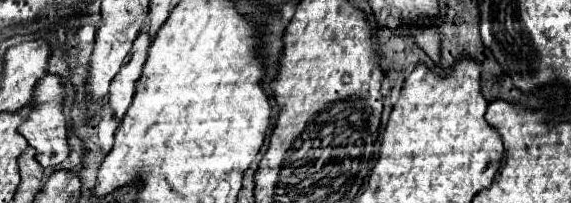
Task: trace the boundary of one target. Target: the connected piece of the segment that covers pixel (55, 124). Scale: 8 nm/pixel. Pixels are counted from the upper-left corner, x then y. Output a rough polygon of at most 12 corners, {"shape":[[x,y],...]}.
{"shape":[[37,81],[19,131],[43,167],[71,153],[63,115],[65,85]]}

